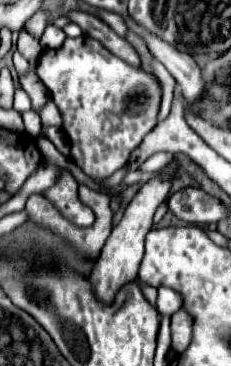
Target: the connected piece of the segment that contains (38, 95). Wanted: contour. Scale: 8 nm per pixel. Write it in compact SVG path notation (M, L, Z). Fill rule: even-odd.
M33 59L33 61L31 61L31 65L33 65L31 73L29 73L29 75L25 75L25 77L21 77L19 81L21 81L21 87L29 93L31 103L33 103L33 109L37 109L37 107L41 107L49 97L47 97L47 89L45 89L45 85L43 85L43 83L39 81L39 77L35 75L37 59Z

